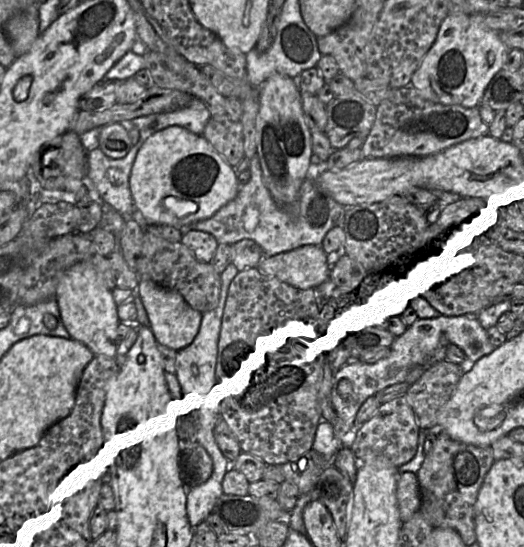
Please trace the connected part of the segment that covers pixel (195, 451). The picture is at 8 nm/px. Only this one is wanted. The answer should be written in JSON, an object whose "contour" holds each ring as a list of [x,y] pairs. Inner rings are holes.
{"contour":[[[177,428],[177,440],[182,481],[187,488],[204,483],[212,472],[209,454],[196,440],[193,430]]]}

